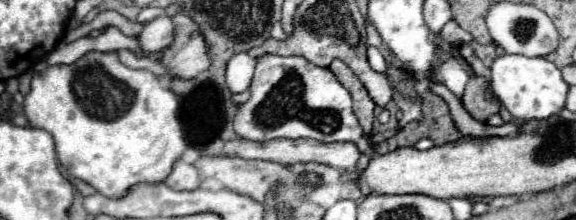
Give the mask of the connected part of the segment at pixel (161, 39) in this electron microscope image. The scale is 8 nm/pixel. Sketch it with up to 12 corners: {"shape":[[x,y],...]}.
{"shape":[[158,17],[136,37],[140,51],[158,53],[172,43],[172,21]]}

